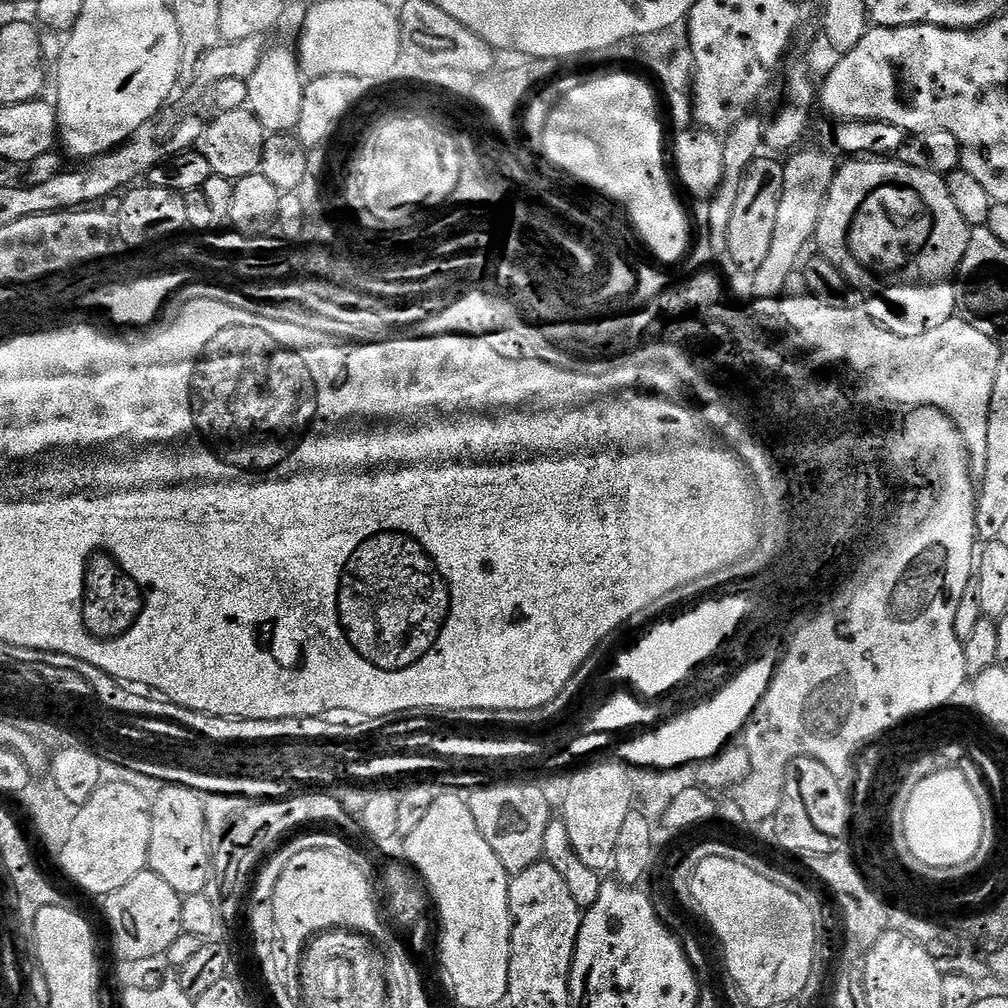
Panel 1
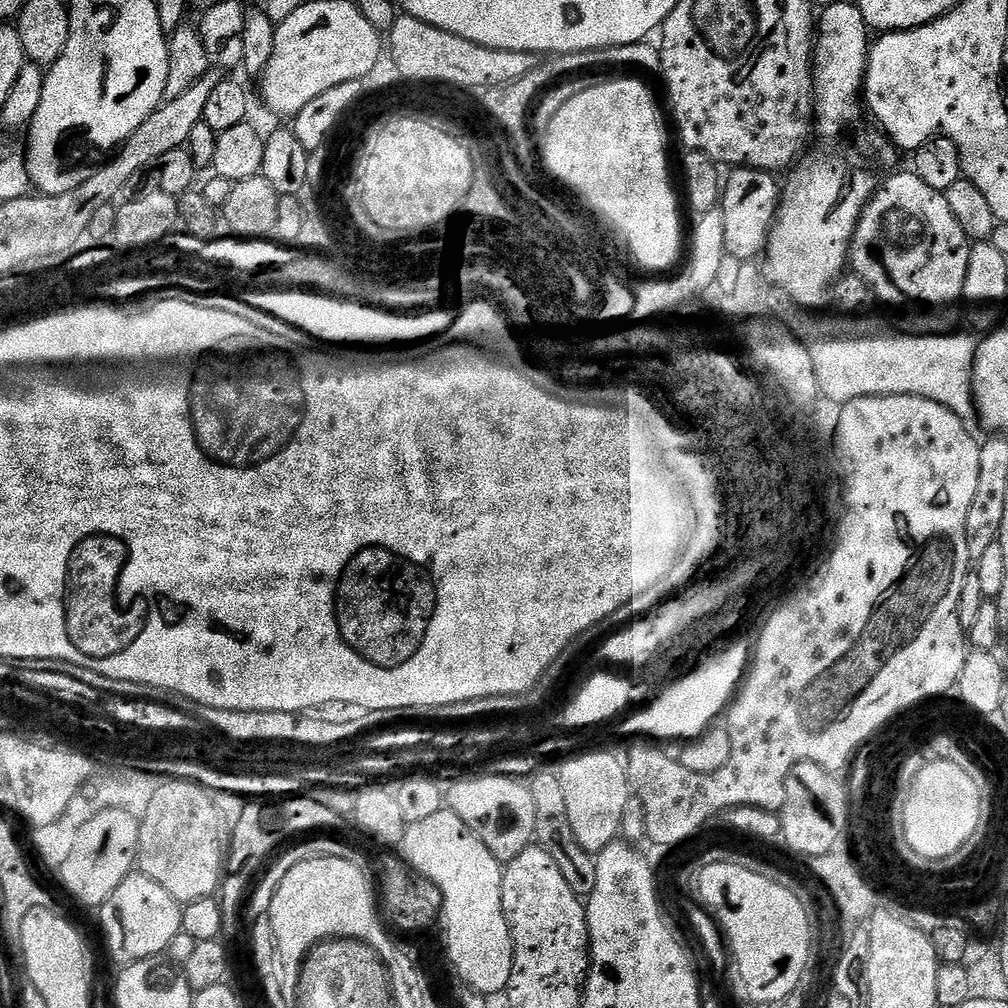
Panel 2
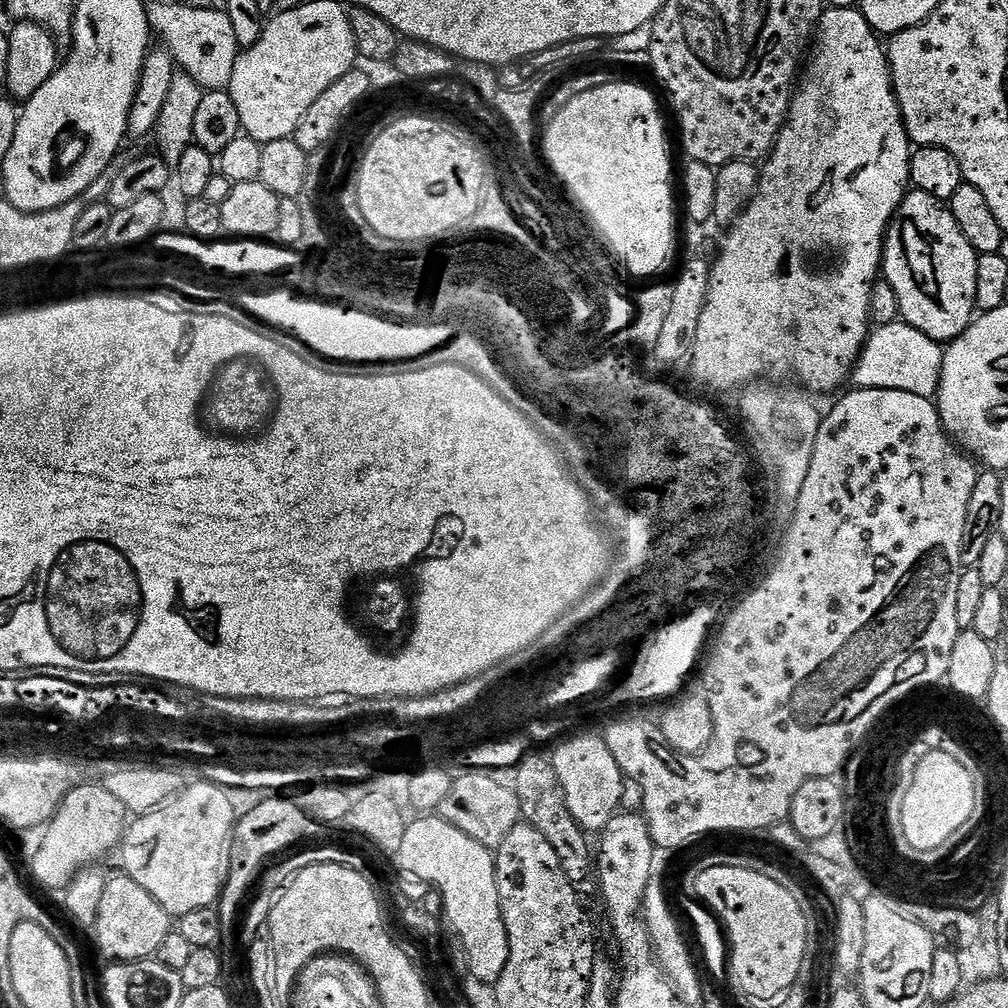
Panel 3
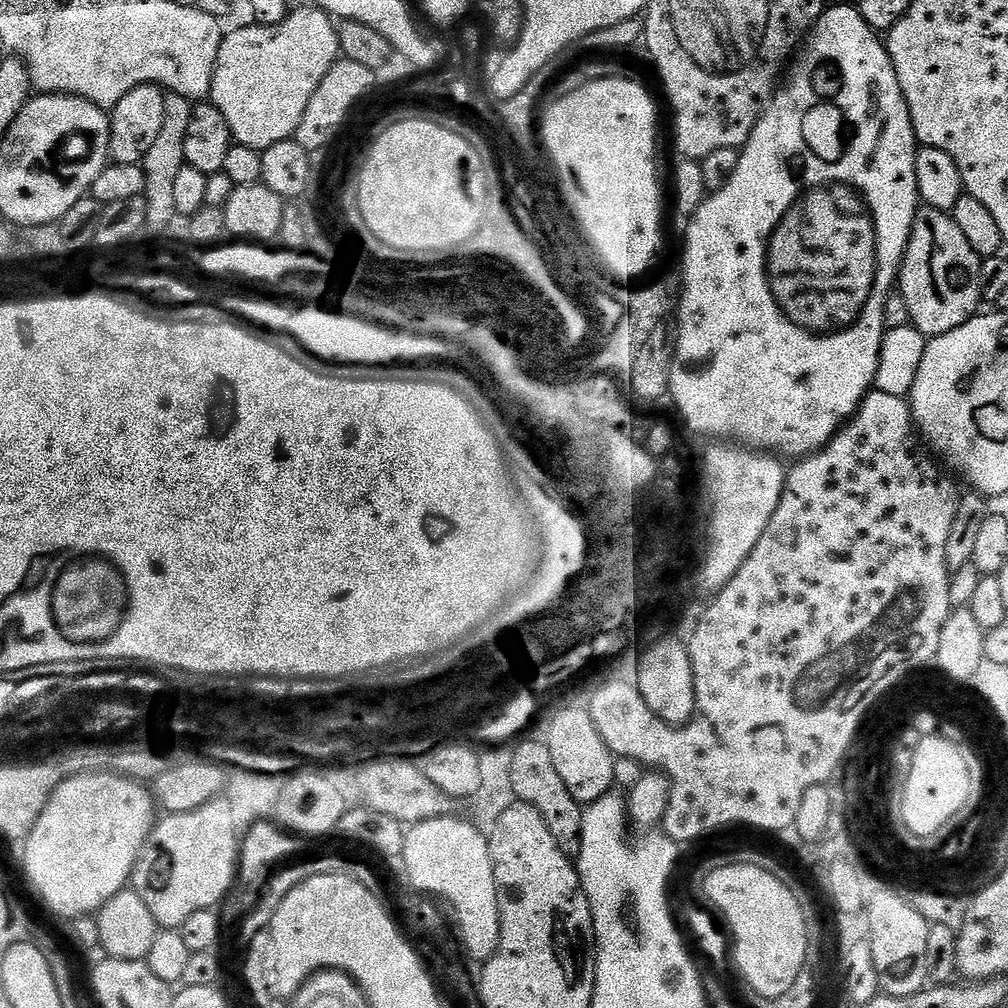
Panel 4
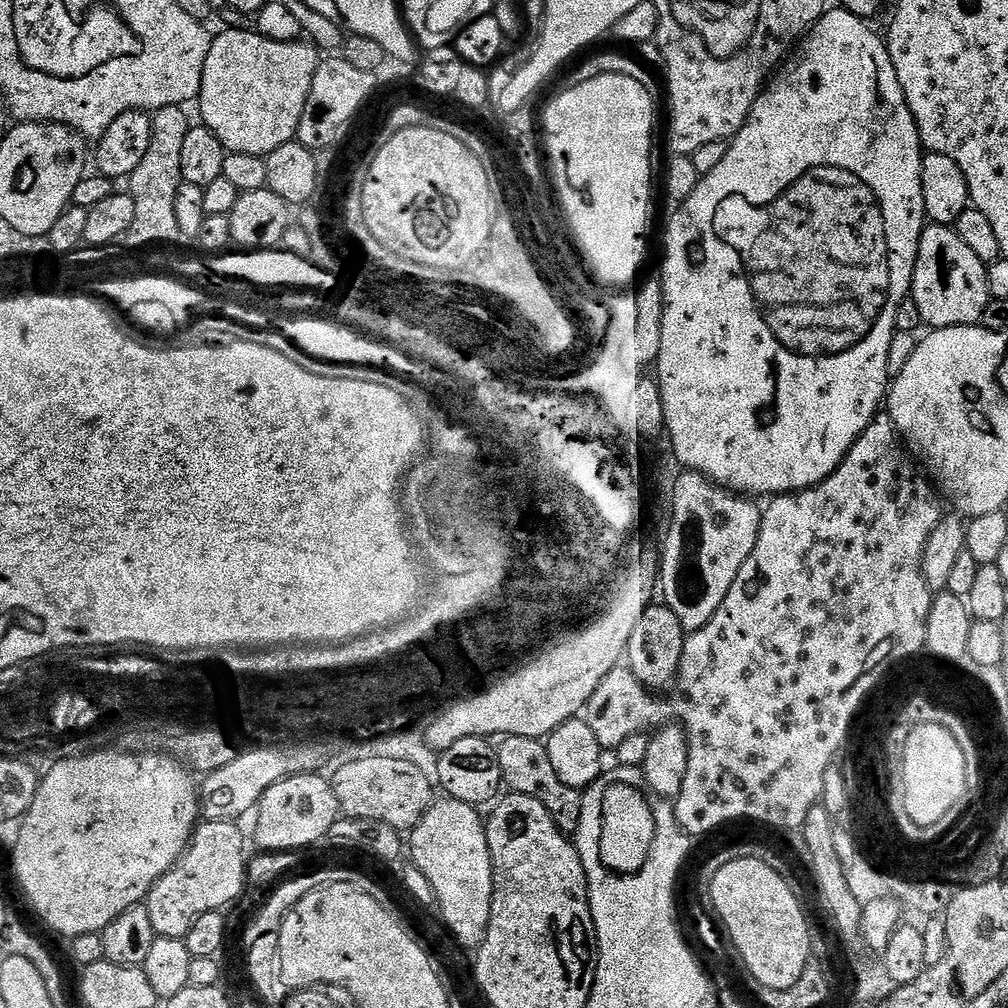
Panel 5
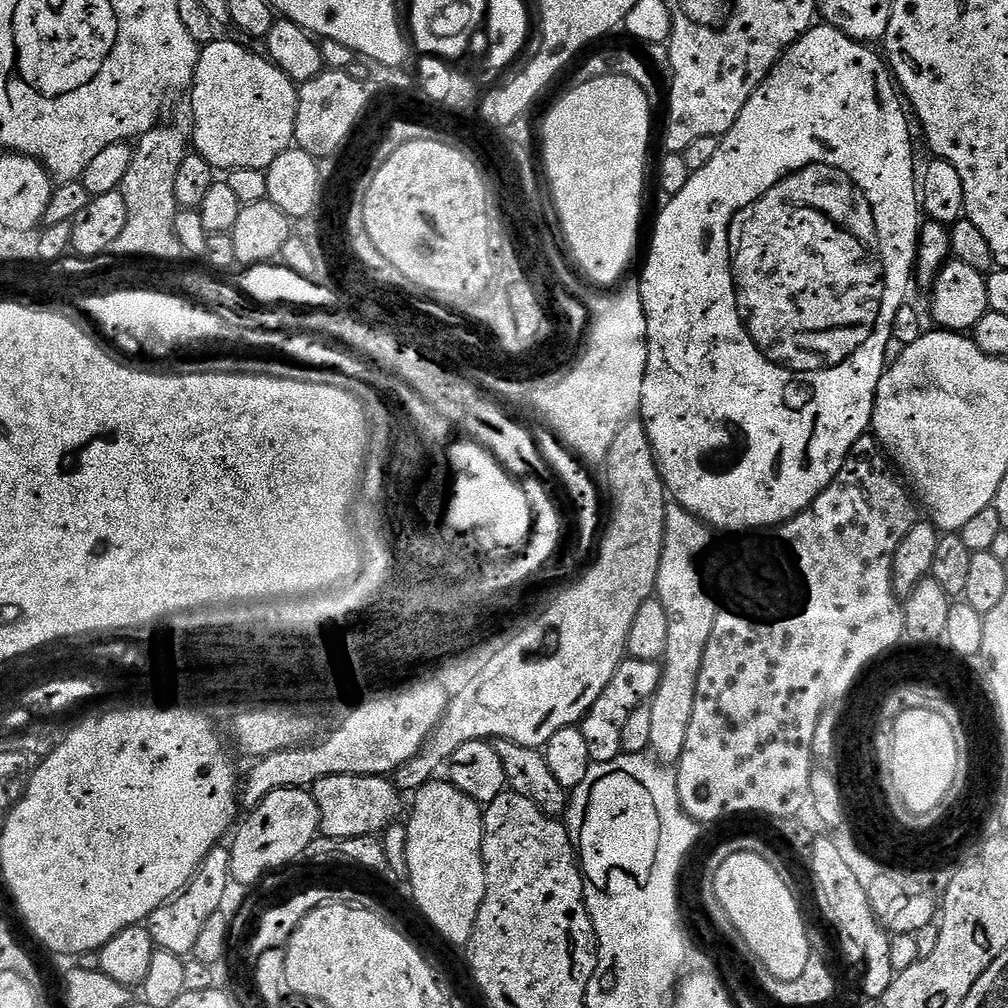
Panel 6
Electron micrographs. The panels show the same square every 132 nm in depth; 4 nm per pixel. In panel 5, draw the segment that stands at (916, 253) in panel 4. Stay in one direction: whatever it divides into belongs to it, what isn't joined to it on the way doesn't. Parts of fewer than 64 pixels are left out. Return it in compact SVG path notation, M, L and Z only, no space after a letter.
M929 223L920 235L910 293L910 298L918 306L921 321L929 324L927 327L932 330L979 325L992 299L990 286L986 282L987 273L988 265L980 261L978 254L974 254L962 238L958 238L955 227Z

